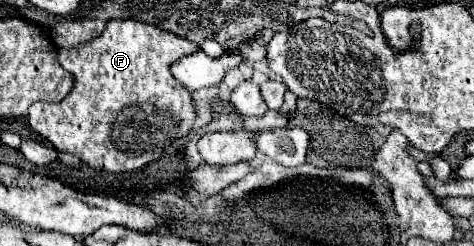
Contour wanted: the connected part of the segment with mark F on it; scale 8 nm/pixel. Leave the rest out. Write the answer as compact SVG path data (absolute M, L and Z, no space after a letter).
M110 20L96 40L80 44L80 48L62 48L60 64L76 76L74 90L58 104L35 102L30 106L30 128L44 134L60 152L72 152L80 156L88 166L106 172L134 172L144 168L144 162L152 162L172 146L180 136L192 130L196 120L196 108L192 92L174 80L170 66L198 52L198 46L172 32L144 24L140 20Z

